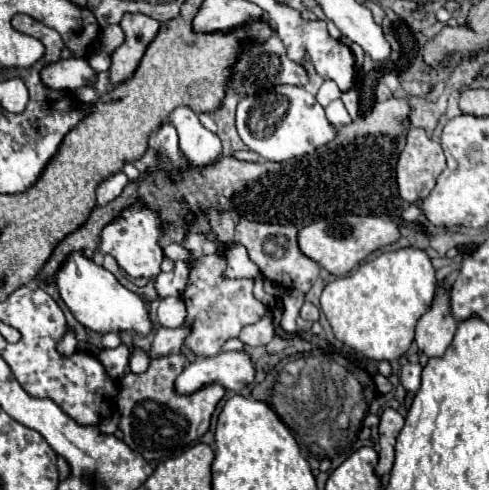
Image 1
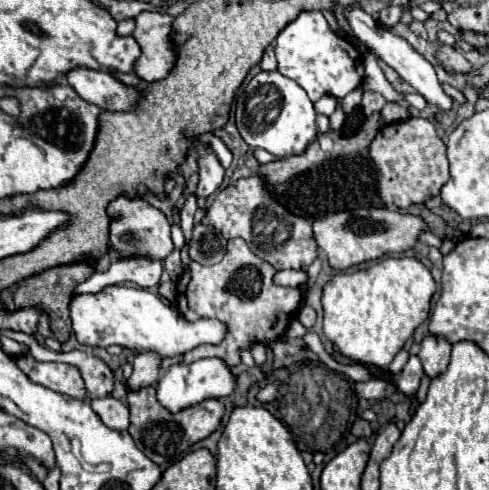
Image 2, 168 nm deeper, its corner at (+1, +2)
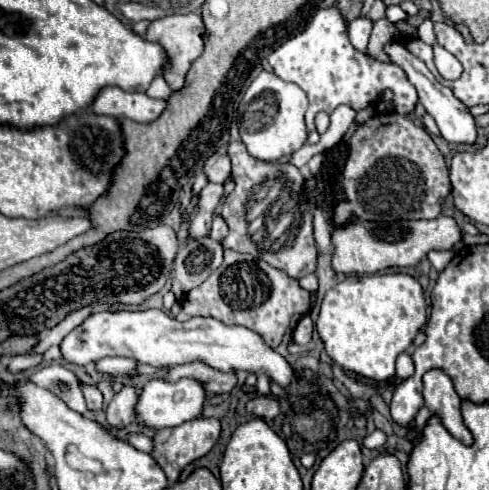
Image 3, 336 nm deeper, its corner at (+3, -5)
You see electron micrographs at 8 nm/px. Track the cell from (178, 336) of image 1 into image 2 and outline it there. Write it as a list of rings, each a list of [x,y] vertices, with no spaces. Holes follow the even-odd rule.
[[[151,351],[139,353],[133,361],[133,375],[123,383],[125,389],[139,391],[155,385],[159,381],[159,363],[161,363],[161,357],[157,353],[151,353]]]

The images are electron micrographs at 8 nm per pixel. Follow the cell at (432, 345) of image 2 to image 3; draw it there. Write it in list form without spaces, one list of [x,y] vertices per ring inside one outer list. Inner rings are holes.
[[[431,368],[423,374],[423,398],[425,406],[441,416],[443,426],[461,442],[471,444],[471,432],[463,426],[459,404],[461,398],[455,392],[451,378],[441,368]]]

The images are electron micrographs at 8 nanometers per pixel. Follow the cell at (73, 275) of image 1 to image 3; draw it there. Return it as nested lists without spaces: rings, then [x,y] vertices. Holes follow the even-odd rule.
[[[105,310],[91,314],[79,328],[71,330],[61,342],[61,354],[67,362],[85,366],[89,362],[97,362],[105,356],[125,356],[133,358],[141,364],[171,368],[187,362],[207,362],[209,366],[229,372],[229,370],[245,370],[245,372],[265,372],[279,386],[287,386],[293,376],[293,368],[289,362],[267,348],[263,340],[255,332],[243,326],[227,326],[215,318],[191,318],[179,322],[165,314],[163,310]]]

